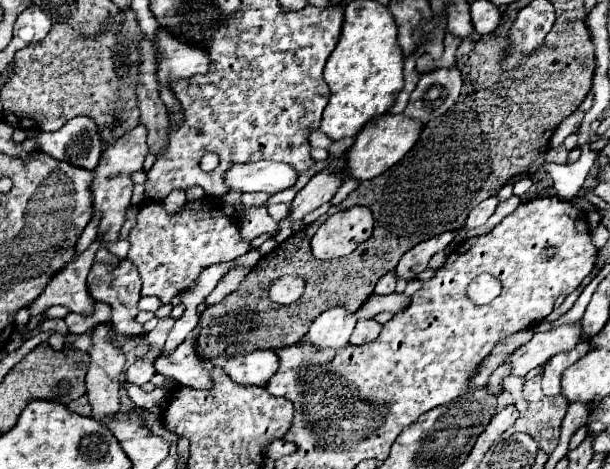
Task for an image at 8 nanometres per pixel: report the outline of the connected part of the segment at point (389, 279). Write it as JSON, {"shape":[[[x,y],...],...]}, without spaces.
{"shape":[[[393,272],[391,274],[385,274],[379,282],[377,282],[377,286],[375,286],[375,294],[391,294],[391,292],[395,292],[395,276],[393,276]]]}

